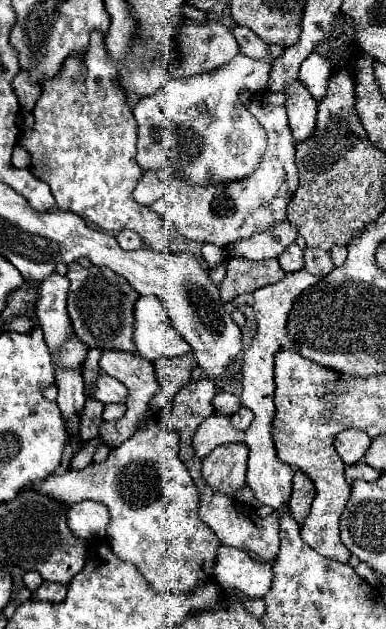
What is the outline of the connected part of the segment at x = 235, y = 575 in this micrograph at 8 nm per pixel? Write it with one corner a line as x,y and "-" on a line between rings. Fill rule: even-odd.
237,547
217,549
215,579
221,587
233,587
247,597
263,597
271,585
271,565
255,563
245,551

